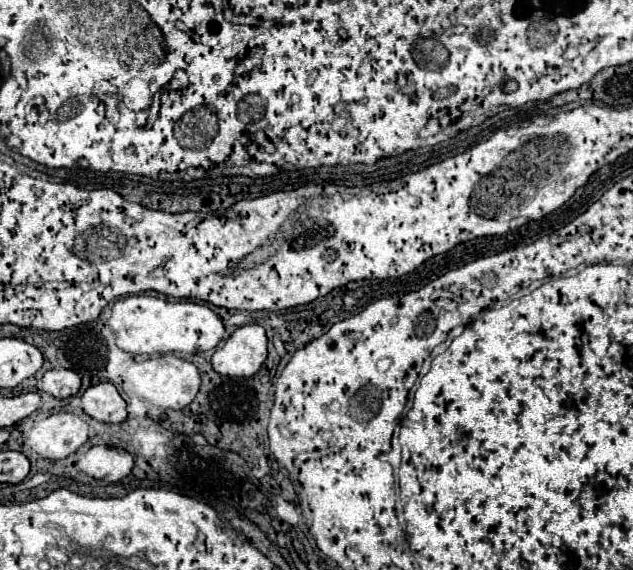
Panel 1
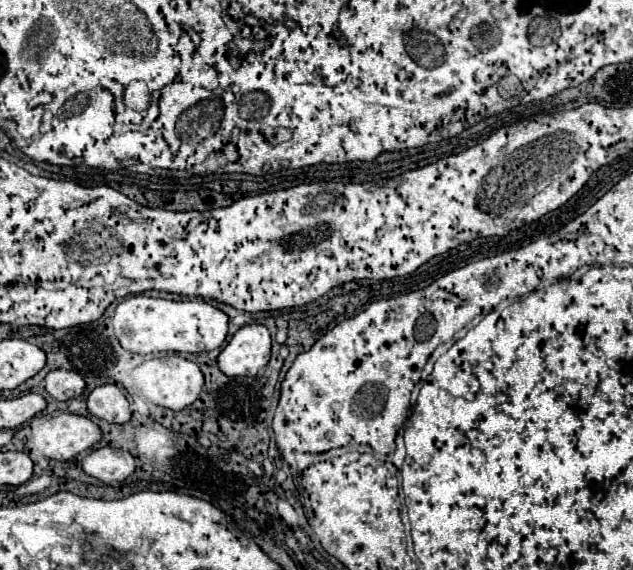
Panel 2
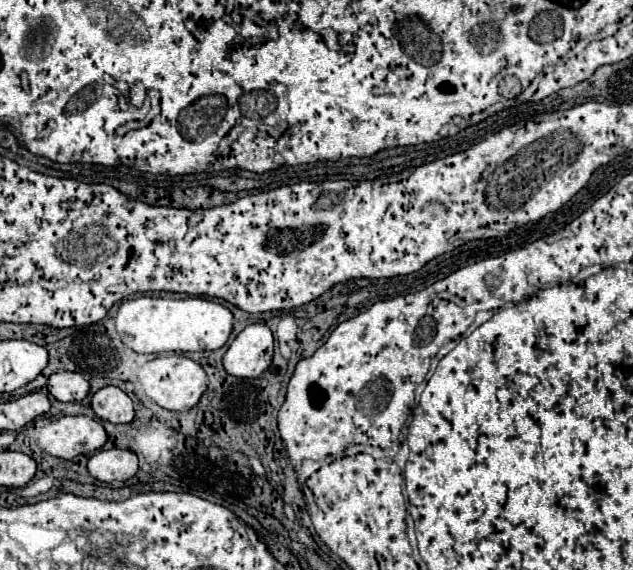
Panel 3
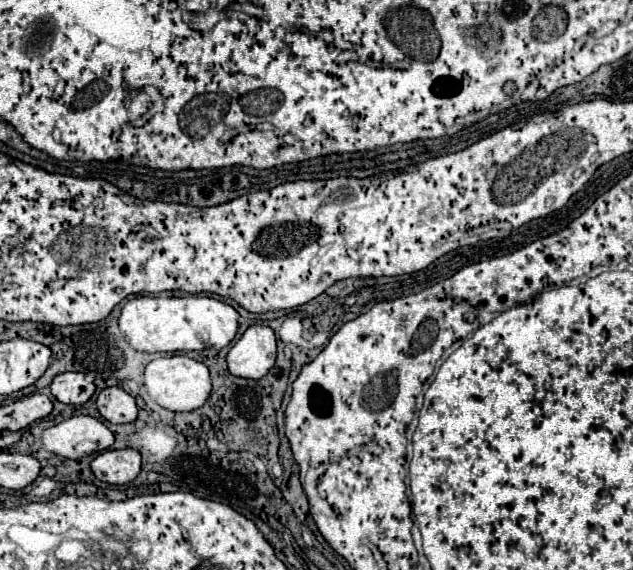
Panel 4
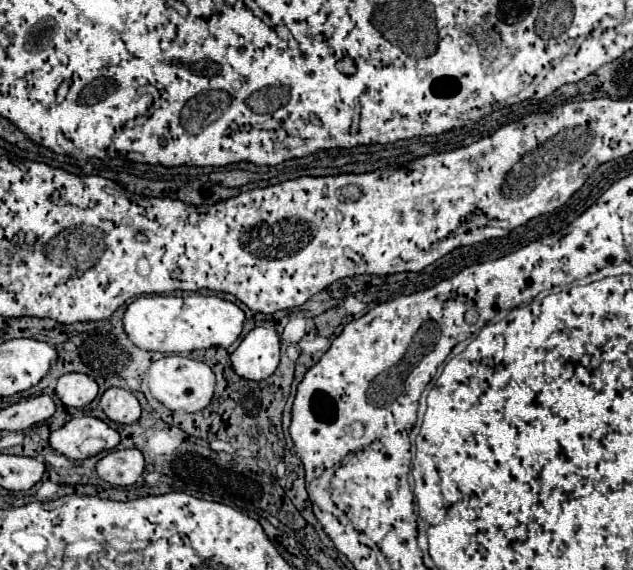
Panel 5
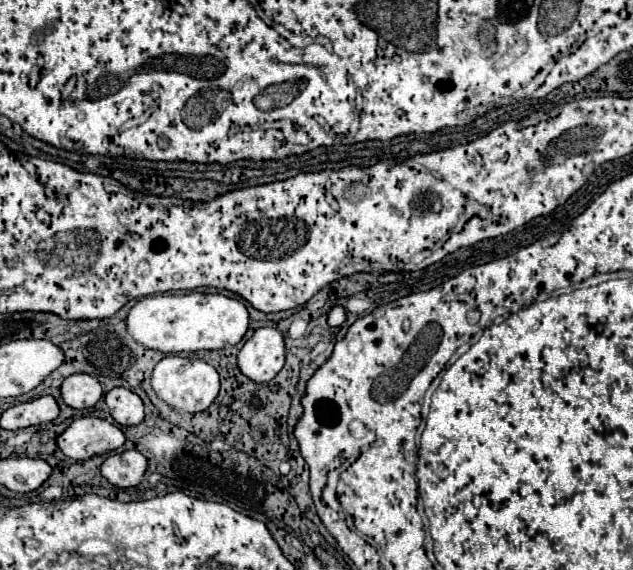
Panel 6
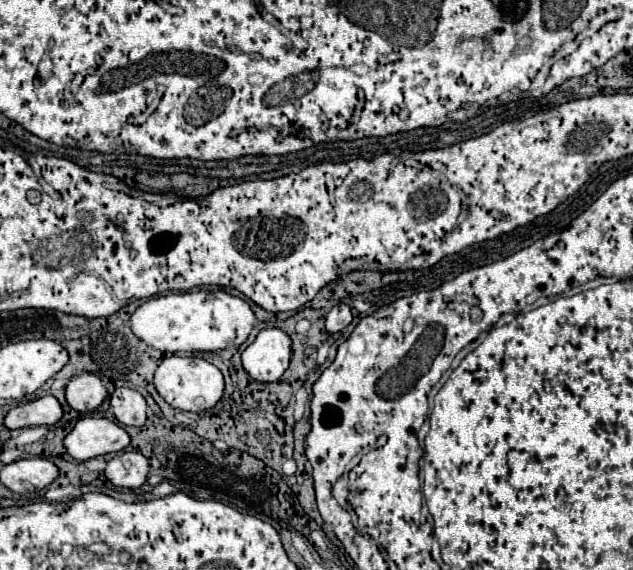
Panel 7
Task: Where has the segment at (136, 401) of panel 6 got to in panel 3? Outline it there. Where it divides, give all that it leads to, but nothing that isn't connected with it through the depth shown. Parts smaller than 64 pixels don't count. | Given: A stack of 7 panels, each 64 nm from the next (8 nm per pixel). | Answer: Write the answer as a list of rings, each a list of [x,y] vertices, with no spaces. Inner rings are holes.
[[[106,386],[92,396],[92,410],[98,418],[112,424],[128,424],[134,420],[132,398],[116,386]]]

